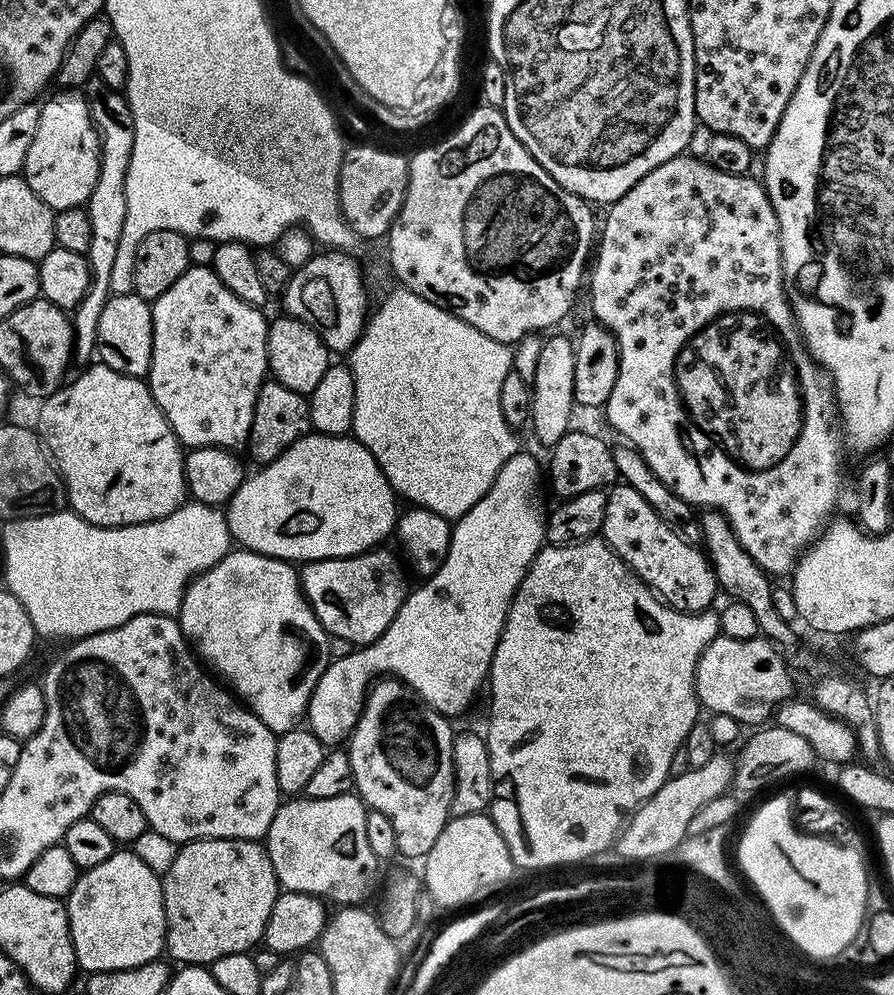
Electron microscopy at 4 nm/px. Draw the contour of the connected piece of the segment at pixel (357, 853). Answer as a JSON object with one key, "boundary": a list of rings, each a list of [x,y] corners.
{"boundary":[[[349,794],[317,800],[285,799],[281,803],[280,809],[274,814],[274,822],[270,822],[266,847],[281,889],[318,896],[325,902],[333,900],[336,906],[363,905],[364,899],[372,891],[374,891],[373,893],[377,891],[376,867],[378,867],[378,861],[374,853],[370,851],[370,842],[366,838],[366,805],[359,795]]]}

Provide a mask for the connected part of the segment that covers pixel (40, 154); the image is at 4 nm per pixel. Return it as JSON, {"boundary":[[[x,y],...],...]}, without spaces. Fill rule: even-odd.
{"boundary":[[[56,90],[48,101],[40,104],[38,131],[24,163],[24,181],[46,206],[61,212],[87,205],[90,194],[94,194],[99,169],[100,139],[90,118],[87,95],[80,90]]]}

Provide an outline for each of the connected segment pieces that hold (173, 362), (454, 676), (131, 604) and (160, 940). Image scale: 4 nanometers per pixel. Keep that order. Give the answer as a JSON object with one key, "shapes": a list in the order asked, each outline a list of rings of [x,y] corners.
{"shapes":[[[[189,266],[182,274],[182,278],[178,278],[178,282],[174,282],[174,286],[170,286],[170,290],[166,290],[166,294],[162,294],[158,299],[151,301],[152,306],[152,325],[154,326],[154,346],[152,347],[152,361],[150,362],[150,370],[146,377],[146,383],[154,402],[158,402],[158,406],[162,410],[162,414],[166,418],[166,422],[170,422],[170,426],[174,430],[174,434],[180,439],[181,445],[185,449],[201,448],[202,446],[218,446],[229,450],[236,450],[247,445],[248,435],[250,434],[250,426],[254,422],[254,402],[258,398],[258,390],[264,385],[268,371],[268,325],[269,321],[264,320],[264,312],[259,308],[250,306],[246,302],[242,302],[242,298],[238,298],[238,294],[226,290],[226,286],[222,286],[222,282],[211,267],[197,268]]],[[[527,450],[515,452],[510,459],[504,463],[502,470],[498,470],[498,478],[494,478],[494,482],[490,486],[490,490],[486,490],[486,494],[482,494],[482,498],[478,502],[474,502],[474,506],[470,506],[470,510],[466,510],[466,514],[452,524],[452,541],[450,542],[450,550],[446,554],[446,562],[442,562],[442,566],[433,576],[427,577],[423,581],[421,588],[413,587],[409,591],[408,596],[404,600],[404,605],[398,610],[398,614],[394,618],[394,622],[390,622],[390,626],[379,636],[373,644],[365,644],[357,647],[345,657],[333,659],[329,663],[328,668],[322,674],[322,678],[318,678],[318,686],[314,686],[314,694],[308,703],[308,711],[306,713],[307,727],[312,729],[313,734],[321,740],[325,746],[340,746],[351,736],[354,726],[358,722],[360,712],[364,709],[364,697],[368,694],[368,689],[372,687],[377,678],[392,677],[401,680],[403,684],[408,685],[424,703],[440,713],[442,716],[455,718],[459,712],[464,712],[472,704],[472,699],[476,696],[476,691],[480,687],[485,687],[486,681],[489,679],[492,670],[492,659],[494,658],[494,650],[500,641],[500,635],[504,629],[504,623],[508,617],[508,608],[512,604],[514,594],[518,590],[518,586],[522,582],[522,578],[528,572],[532,559],[540,553],[541,548],[545,547],[544,527],[548,525],[548,512],[544,508],[544,492],[540,489],[540,480],[542,484],[542,464],[535,460]]],[[[189,501],[176,508],[166,518],[152,520],[150,523],[132,524],[130,527],[100,528],[86,522],[81,516],[71,510],[57,510],[42,516],[20,517],[18,520],[7,521],[2,532],[2,546],[4,548],[4,574],[6,576],[5,587],[7,591],[15,594],[22,606],[25,607],[30,620],[39,637],[66,638],[76,640],[83,636],[92,636],[94,633],[124,625],[130,618],[140,613],[162,613],[164,615],[177,615],[180,611],[181,600],[185,590],[192,580],[208,568],[212,568],[224,556],[227,556],[232,548],[232,539],[229,534],[227,515],[215,505]]],[[[118,850],[106,858],[106,862],[81,871],[74,890],[66,897],[66,907],[76,962],[83,971],[85,968],[85,973],[142,966],[151,960],[161,959],[165,951],[168,927],[164,909],[164,885],[158,873],[150,870],[150,866],[146,866],[146,862],[142,862],[142,858],[138,858],[131,850]]]]}

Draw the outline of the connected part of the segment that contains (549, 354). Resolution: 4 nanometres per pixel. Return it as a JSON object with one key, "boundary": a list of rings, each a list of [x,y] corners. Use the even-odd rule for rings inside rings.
{"boundary":[[[552,336],[543,341],[538,366],[534,373],[532,386],[532,418],[530,429],[536,435],[540,444],[545,444],[545,449],[552,449],[573,427],[572,408],[577,407],[574,398],[574,354],[576,349],[573,341],[564,336]]]}

